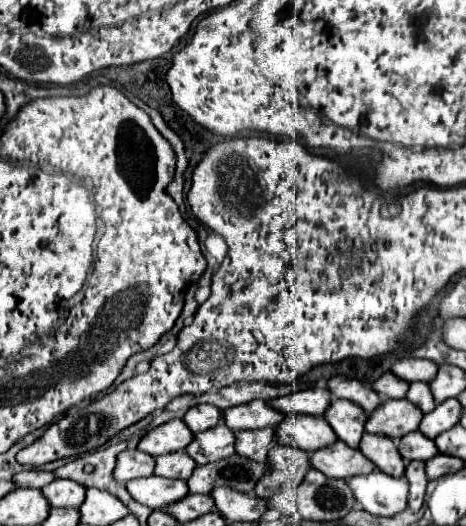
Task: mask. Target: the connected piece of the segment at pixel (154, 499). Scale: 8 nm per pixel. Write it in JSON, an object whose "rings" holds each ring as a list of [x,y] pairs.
{"rings":[[[156,474],[130,480],[126,484],[126,490],[130,492],[130,496],[136,502],[140,502],[152,510],[158,510],[166,504],[172,504],[188,494],[184,480],[166,480],[166,478],[156,476]]]}

